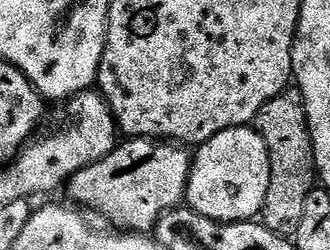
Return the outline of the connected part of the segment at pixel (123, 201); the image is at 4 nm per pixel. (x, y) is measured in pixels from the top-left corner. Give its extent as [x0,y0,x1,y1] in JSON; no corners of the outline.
[66,138,192,234]

